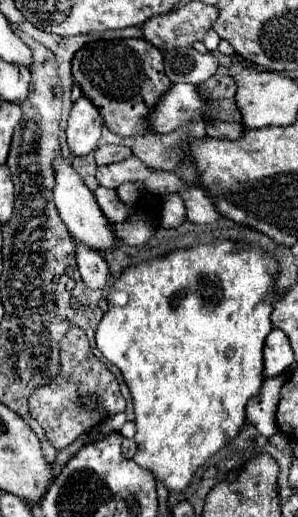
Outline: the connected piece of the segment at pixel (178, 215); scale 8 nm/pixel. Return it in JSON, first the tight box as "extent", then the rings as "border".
{"extent":[162,193,186,229],"border":[[[178,193],[164,195],[164,207],[162,207],[162,227],[176,229],[186,221],[186,205],[184,199]]]}

